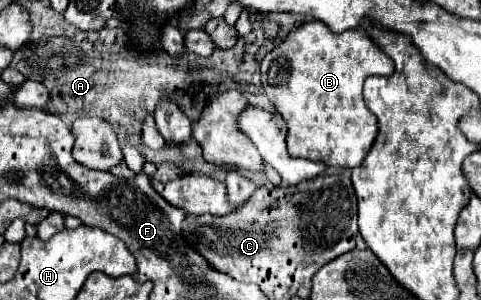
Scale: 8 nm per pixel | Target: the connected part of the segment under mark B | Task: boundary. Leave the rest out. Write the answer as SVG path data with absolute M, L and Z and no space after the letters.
M310 20L288 34L284 42L280 42L272 52L266 54L262 60L262 86L276 106L278 114L288 124L288 154L292 158L306 158L316 162L328 162L328 166L342 166L342 168L356 168L360 166L362 158L368 154L376 134L378 124L376 116L366 110L362 100L362 84L368 76L374 74L392 74L394 62L388 54L376 48L376 44L358 28L344 30L334 34L324 26L320 20Z

